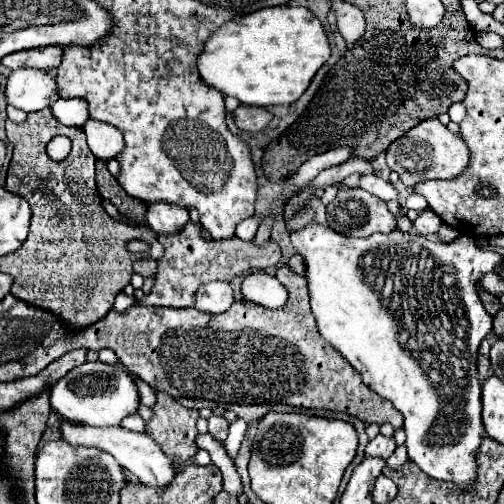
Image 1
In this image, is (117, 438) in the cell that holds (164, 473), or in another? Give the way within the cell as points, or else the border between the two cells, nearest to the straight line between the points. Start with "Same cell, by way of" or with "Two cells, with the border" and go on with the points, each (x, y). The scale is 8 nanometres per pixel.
Same cell, by way of (147, 460)

